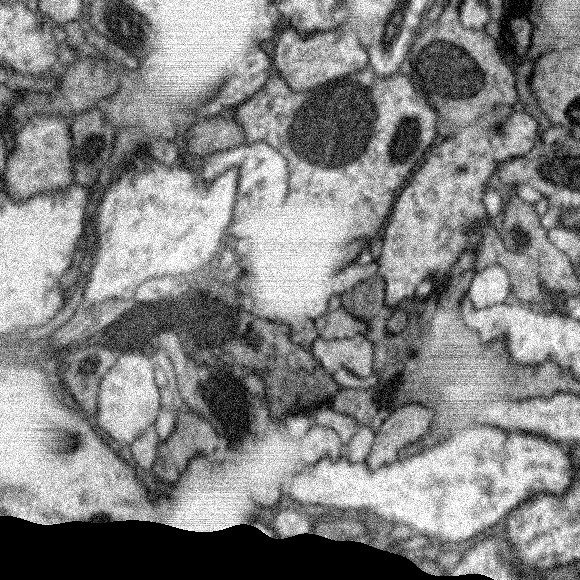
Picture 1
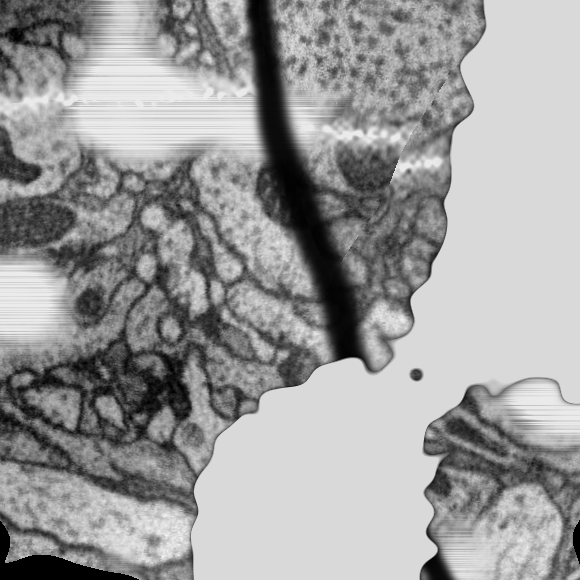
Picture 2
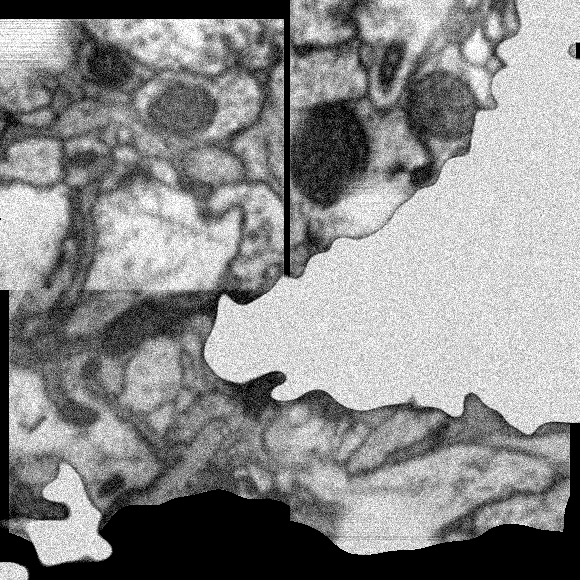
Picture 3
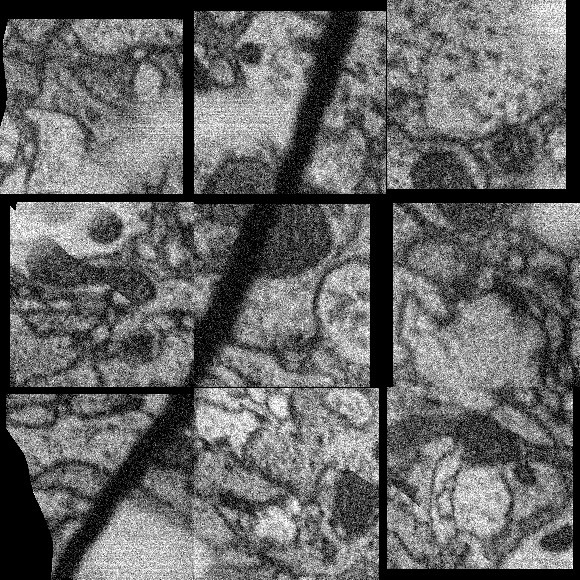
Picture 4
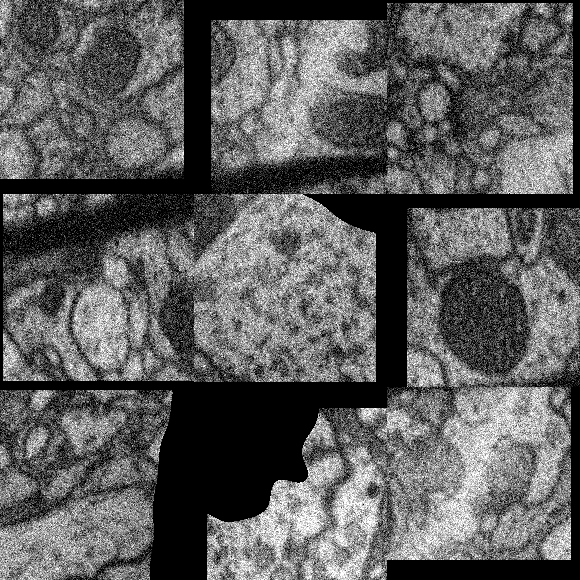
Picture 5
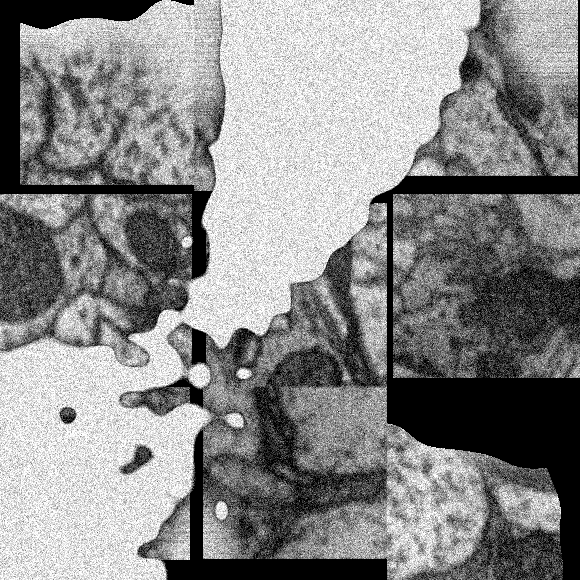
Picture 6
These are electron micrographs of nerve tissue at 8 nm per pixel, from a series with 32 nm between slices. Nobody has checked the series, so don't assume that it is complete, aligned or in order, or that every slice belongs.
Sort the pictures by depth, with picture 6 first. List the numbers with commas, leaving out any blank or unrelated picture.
6, 1, 3, 4, 5, 2

